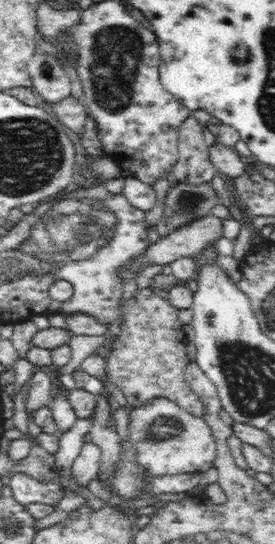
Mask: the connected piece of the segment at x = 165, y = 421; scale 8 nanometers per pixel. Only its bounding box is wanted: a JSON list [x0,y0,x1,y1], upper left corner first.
[101,398,218,500]

